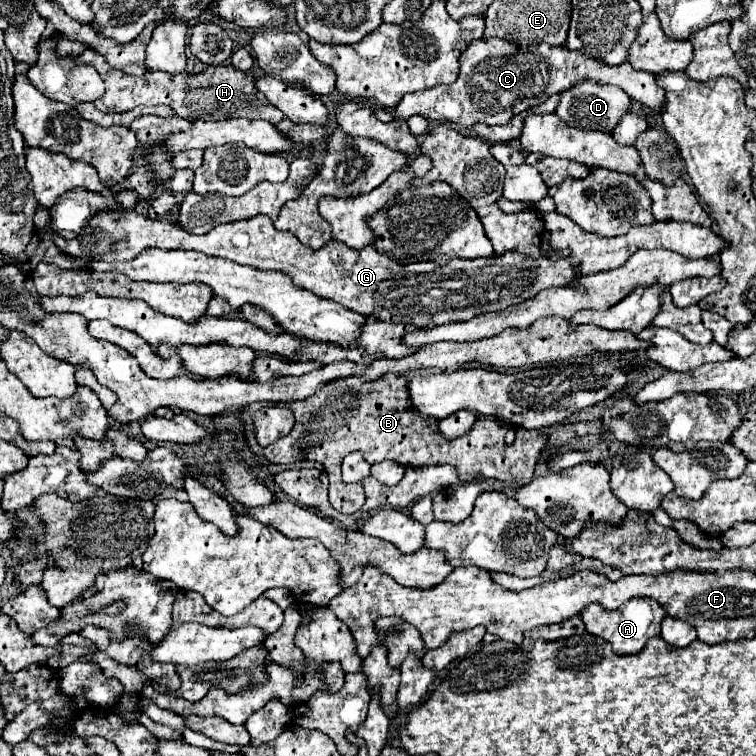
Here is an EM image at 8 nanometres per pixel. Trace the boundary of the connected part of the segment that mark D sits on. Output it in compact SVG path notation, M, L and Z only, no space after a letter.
M585 79L559 95L559 105L557 105L555 113L567 125L581 127L581 129L599 129L599 131L611 133L615 129L615 125L621 121L621 117L629 111L629 105L631 105L631 99L623 93L623 89Z

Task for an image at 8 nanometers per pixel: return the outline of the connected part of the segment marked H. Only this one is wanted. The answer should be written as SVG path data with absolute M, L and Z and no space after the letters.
M85 51L81 61L87 61L97 69L101 79L105 81L105 95L97 99L95 107L103 113L125 113L135 109L137 105L169 105L183 119L203 119L203 121L219 121L225 117L245 117L245 119L265 119L269 123L281 121L285 115L273 107L266 97L255 89L257 77L253 73L239 71L231 65L207 67L201 73L165 73L165 71L147 71L141 77L127 75L115 67L111 67L105 57L97 51Z

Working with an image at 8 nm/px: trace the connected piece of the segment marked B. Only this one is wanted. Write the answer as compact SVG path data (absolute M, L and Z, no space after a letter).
M413 371L413 373L387 373L383 377L377 377L373 381L369 381L369 385L365 385L365 393L361 393L361 397L357 397L357 409L353 409L353 389L349 389L349 417L345 417L345 413L341 413L341 409L345 409L345 401L341 401L341 397L329 397L329 393L333 393L333 389L329 389L329 385L325 385L325 389L317 391L313 397L305 399L305 401L295 401L293 403L293 413L297 413L295 417L295 425L297 429L291 429L289 435L281 437L279 441L275 441L273 445L261 449L255 441L255 437L249 441L249 449L255 455L263 455L269 463L281 463L281 465L289 465L289 463L297 463L297 461L317 461L323 465L323 471L329 475L329 501L331 505L345 513L357 513L365 502L365 493L359 483L345 483L339 477L341 471L341 461L345 459L345 455L349 455L351 451L361 451L367 463L381 463L385 459L391 459L399 465L405 467L423 467L423 465L453 465L457 469L457 475L461 481L475 481L477 477L485 477L485 479L497 479L497 481L505 481L511 485L527 485L533 479L533 469L535 463L547 443L547 435L541 435L539 431L527 431L521 427L515 427L517 437L513 445L505 443L505 433L511 425L503 425L497 423L497 419L491 417L479 417L473 425L473 429L457 439L447 439L439 433L439 419L435 417L427 417L427 415L417 415L411 407L411 399L409 399L409 381L415 375L421 375L423 371Z

